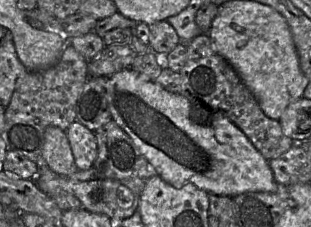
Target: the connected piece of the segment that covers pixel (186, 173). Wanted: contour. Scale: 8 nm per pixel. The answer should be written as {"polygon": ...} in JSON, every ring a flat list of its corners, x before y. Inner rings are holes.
{"polygon":[[123,70,113,74,110,77,107,77,105,82,105,89,108,109,111,113,112,120,131,138,140,153,153,166,156,173,166,182,172,184,175,187,182,187,186,184,193,184,196,187,205,190,209,194,229,197,234,197,247,192,276,192,278,183,274,179,273,171,269,166,269,160,263,157,263,155,255,148,248,137,224,114,201,108,183,94,176,94,167,91,155,81,142,77,132,70],[202,111,212,112,212,114,209,113,209,117,206,121,200,120,201,115,199,115,199,113]]}

